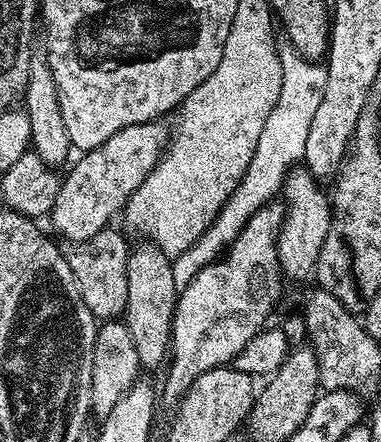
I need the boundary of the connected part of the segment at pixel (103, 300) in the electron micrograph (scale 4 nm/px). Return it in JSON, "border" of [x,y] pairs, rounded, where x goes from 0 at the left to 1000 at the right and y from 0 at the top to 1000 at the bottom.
{"border":[[[281,511],[265,525],[241,529],[241,538],[186,550],[171,563],[171,575],[178,602],[189,602],[210,674],[220,674],[220,692],[231,692],[239,710],[268,729],[318,717],[336,683],[331,588],[341,581],[341,561],[328,538],[299,518],[299,511]]]}

